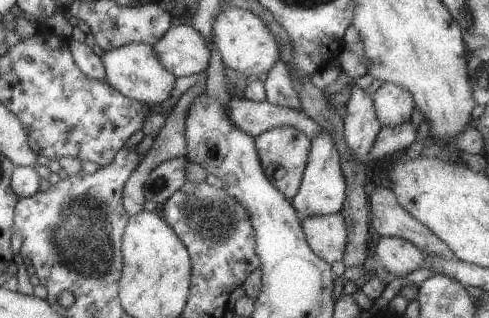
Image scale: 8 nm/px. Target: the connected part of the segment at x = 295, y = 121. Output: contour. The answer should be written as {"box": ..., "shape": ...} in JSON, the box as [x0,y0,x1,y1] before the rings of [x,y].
{"box":[228,97,322,139],"shape":[[[245,97],[231,98],[228,103],[228,115],[235,126],[248,132],[253,138],[270,128],[283,125],[304,132],[310,139],[322,132],[320,124],[302,109],[280,107],[267,100],[256,103]]]}

